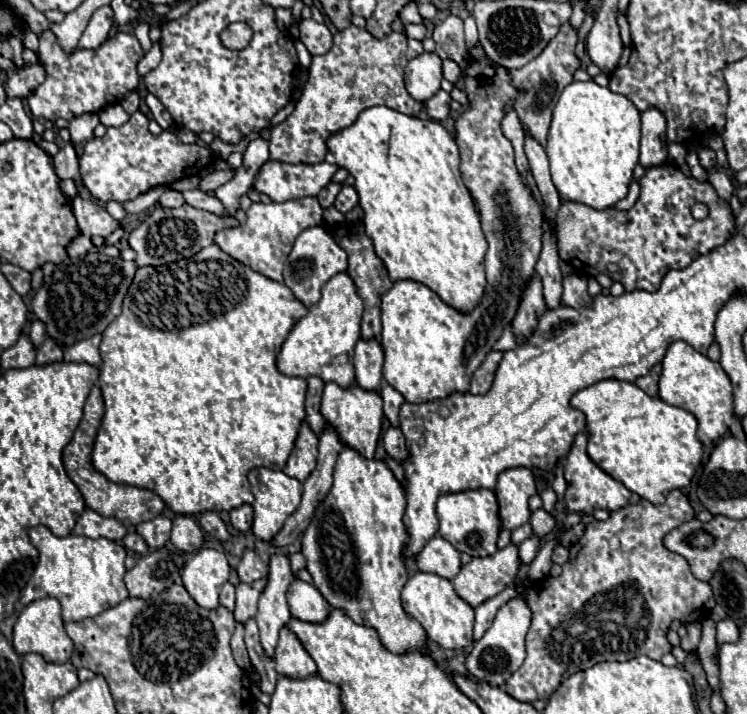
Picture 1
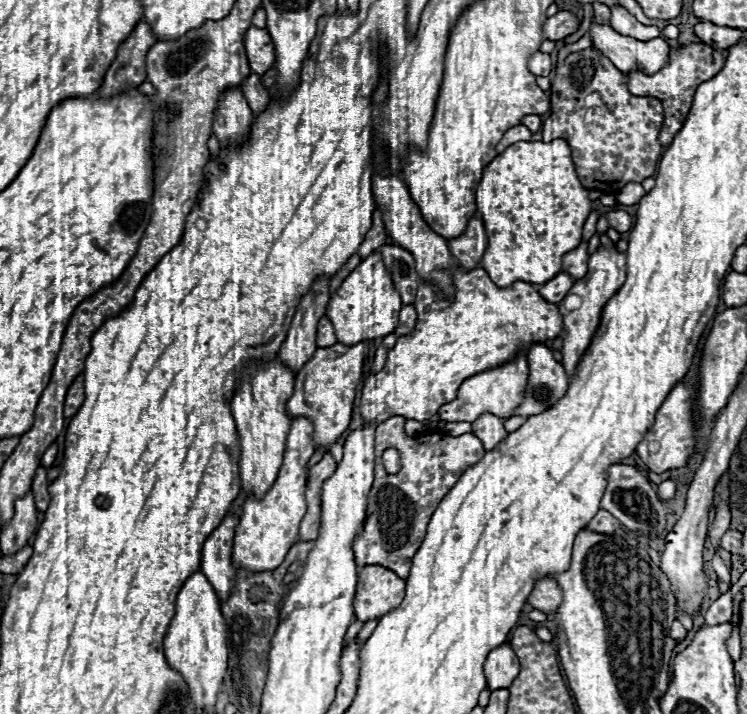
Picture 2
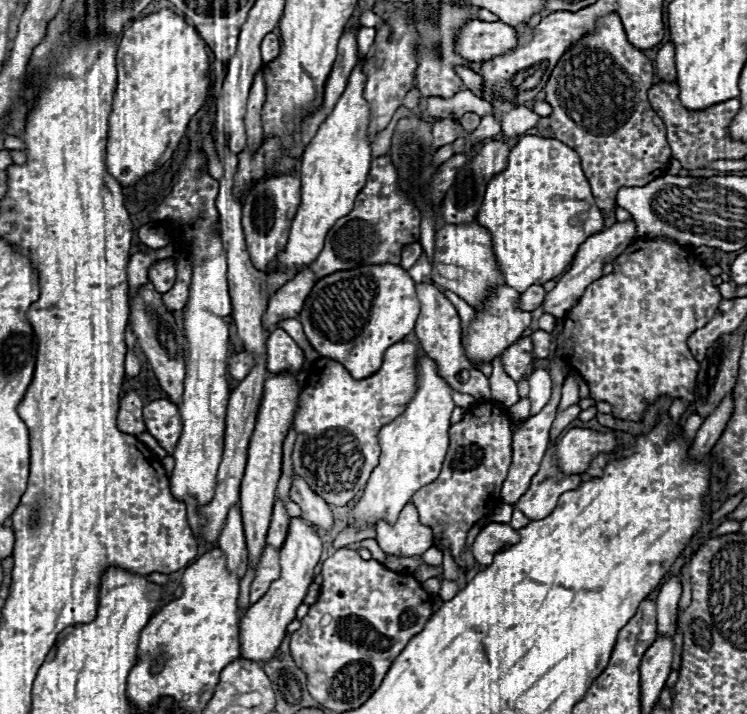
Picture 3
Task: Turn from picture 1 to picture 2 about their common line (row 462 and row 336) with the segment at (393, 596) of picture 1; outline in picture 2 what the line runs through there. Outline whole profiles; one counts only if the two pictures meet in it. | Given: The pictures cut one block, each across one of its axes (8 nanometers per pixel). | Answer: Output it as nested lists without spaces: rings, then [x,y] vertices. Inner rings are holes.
[[[372,252],[368,258],[364,258],[340,284],[340,288],[330,296],[326,316],[330,318],[336,338],[340,344],[354,346],[358,342],[374,342],[378,338],[384,338],[392,334],[398,326],[398,312],[402,308],[400,294],[394,288],[394,282],[390,280],[380,254]]]

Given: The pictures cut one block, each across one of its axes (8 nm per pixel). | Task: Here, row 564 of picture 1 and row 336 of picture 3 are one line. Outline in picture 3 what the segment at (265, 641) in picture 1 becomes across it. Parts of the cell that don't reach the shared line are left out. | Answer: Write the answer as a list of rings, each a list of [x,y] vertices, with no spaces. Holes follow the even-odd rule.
[[[276,328],[268,336],[266,348],[268,348],[268,372],[278,374],[278,372],[298,372],[300,370],[304,362],[302,348],[282,328]]]

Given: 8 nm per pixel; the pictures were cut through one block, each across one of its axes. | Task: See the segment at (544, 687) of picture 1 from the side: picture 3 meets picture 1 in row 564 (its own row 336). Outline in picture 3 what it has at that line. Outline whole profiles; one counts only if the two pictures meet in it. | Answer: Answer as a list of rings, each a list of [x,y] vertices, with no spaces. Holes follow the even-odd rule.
[[[666,236],[638,238],[614,260],[614,272],[588,284],[578,302],[566,312],[564,360],[588,382],[592,398],[612,406],[616,418],[638,422],[648,404],[662,394],[684,398],[688,404],[694,400],[698,362],[688,350],[686,340],[696,328],[708,324],[722,300],[708,270],[710,266],[698,260],[690,246],[682,246]]]

